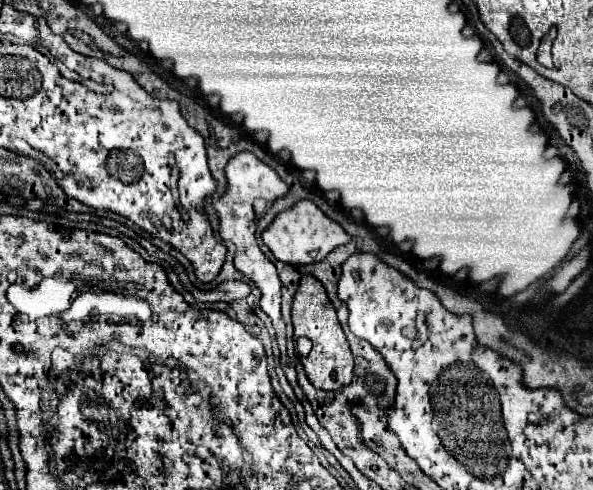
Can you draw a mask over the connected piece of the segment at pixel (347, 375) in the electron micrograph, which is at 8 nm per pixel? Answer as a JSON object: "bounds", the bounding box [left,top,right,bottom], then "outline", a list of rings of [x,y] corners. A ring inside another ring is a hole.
{"bounds":[293,276,353,392],"outline":[[[303,276],[297,288],[297,294],[293,300],[293,328],[295,328],[295,338],[305,336],[313,344],[309,356],[303,358],[303,366],[309,382],[315,388],[325,392],[333,392],[343,386],[349,386],[353,378],[353,356],[351,356],[347,338],[343,334],[343,328],[337,320],[335,308],[327,298],[323,284],[313,276]]]}

